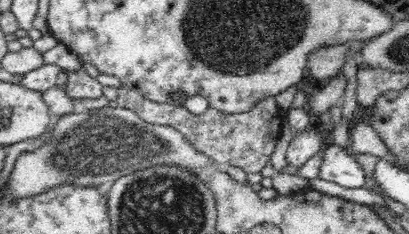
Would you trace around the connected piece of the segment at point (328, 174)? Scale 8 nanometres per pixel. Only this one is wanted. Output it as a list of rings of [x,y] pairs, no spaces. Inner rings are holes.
[[[337,144],[322,145],[319,149],[317,177],[345,187],[363,187],[365,173],[355,158]]]

